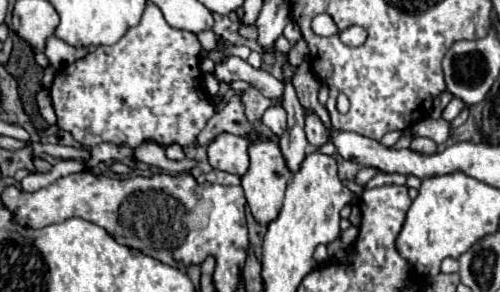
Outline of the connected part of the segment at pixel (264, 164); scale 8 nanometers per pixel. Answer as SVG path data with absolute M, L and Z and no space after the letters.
M258 135L248 147L248 155L250 155L250 167L248 167L248 173L242 177L242 189L246 193L246 201L248 201L248 207L254 215L254 219L262 225L268 225L280 213L284 191L286 191L286 185L288 185L292 173L286 165L286 159L280 151L278 141L274 141L268 135Z

